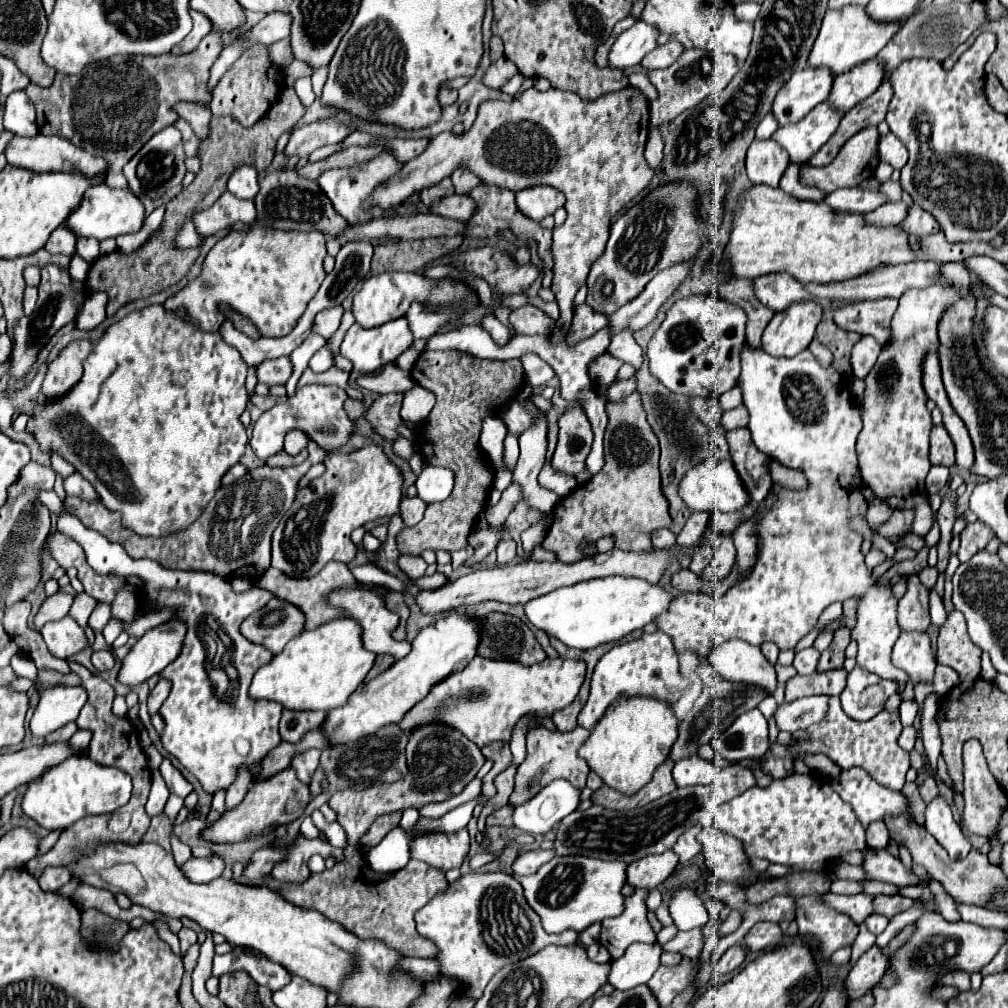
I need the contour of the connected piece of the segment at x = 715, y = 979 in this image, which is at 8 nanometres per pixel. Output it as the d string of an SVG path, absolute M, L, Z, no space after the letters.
M739 942L735 946L731 946L725 954L722 955L718 964L714 967L710 982L713 985L718 985L720 979L719 976L726 975L727 972L734 971L743 960L745 960L745 954L747 954L747 948Z

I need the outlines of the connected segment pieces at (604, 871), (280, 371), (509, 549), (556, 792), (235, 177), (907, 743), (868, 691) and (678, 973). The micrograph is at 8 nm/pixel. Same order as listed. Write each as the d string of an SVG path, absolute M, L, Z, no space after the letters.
M557 856L541 866L535 874L521 876L519 882L525 890L529 906L541 916L543 928L549 934L559 934L567 928L577 932L585 930L589 924L617 916L625 908L625 898L621 894L627 882L627 864L619 860L599 860L589 856Z
M277 358L277 360L265 360L257 368L259 382L265 382L267 386L285 386L285 382L293 374L293 364L289 358Z
M501 540L497 546L497 562L499 564L511 564L517 556L515 548L517 548L515 540Z
M553 780L531 800L513 808L513 824L529 834L545 834L579 804L579 790L567 780Z
M239 164L231 172L231 178L227 182L227 190L239 198L255 198L255 194L259 192L257 168L253 168L249 164Z
M905 726L903 732L901 732L901 736L899 736L899 746L909 752L909 750L915 746L915 740L917 740L917 730L915 730L915 726Z
M855 666L849 672L847 686L841 694L841 706L847 716L853 720L865 722L879 714L891 694L899 692L899 684L895 680L879 678L863 668Z
M683 958L677 966L661 966L647 984L653 988L653 994L657 996L659 1004L667 1006L679 992L683 992L693 982L695 972L697 960Z

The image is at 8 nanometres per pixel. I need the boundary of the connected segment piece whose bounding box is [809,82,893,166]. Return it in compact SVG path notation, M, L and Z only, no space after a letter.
M885 82L885 84L881 84L881 86L877 88L875 94L871 94L869 98L865 98L863 102L859 102L855 108L851 108L851 110L843 116L843 120L841 120L837 132L835 132L835 134L827 140L827 144L809 160L809 164L815 164L815 166L825 166L825 164L829 164L829 162L837 156L839 148L841 148L851 136L855 136L857 132L861 132L861 130L867 128L867 126L877 126L879 122L883 122L891 96L893 96L891 84Z

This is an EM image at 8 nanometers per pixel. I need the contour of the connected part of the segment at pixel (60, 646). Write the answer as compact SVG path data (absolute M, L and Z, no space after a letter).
M71 616L45 624L41 634L43 634L43 640L45 640L49 652L57 658L69 660L75 652L79 652L87 646L87 636L85 636L83 628L79 628L79 624Z

